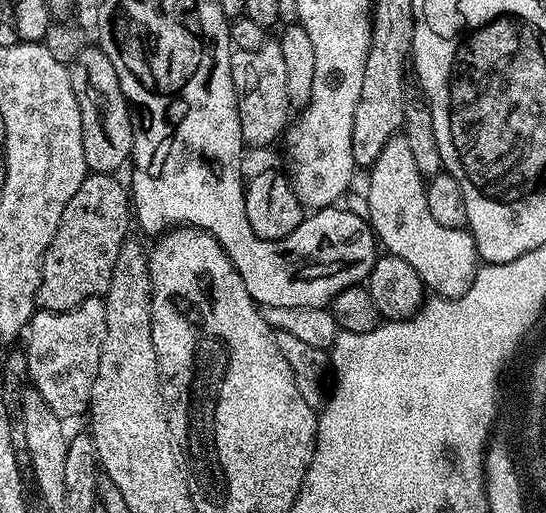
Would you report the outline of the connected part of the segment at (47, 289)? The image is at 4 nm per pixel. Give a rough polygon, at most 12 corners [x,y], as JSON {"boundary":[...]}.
{"boundary":[[96,172],[42,259],[39,309],[102,296],[131,199]]}

